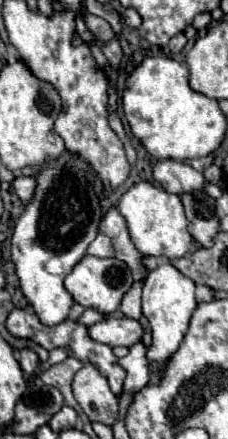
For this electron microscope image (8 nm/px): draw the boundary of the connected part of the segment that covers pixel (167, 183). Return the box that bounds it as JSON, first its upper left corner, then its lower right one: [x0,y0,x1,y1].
[152,160,204,192]

